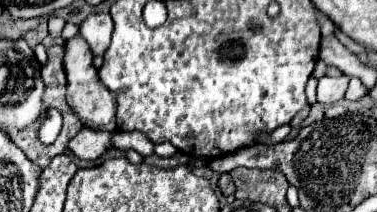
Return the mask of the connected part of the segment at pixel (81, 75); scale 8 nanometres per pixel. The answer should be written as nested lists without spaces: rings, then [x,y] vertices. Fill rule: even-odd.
[[[77,35],[65,43],[65,71],[69,75],[69,87],[67,87],[67,97],[69,97],[69,107],[83,119],[85,127],[97,127],[105,131],[115,131],[116,113],[116,93],[111,93],[97,77],[97,69],[93,67],[93,55],[89,51],[89,45]]]

